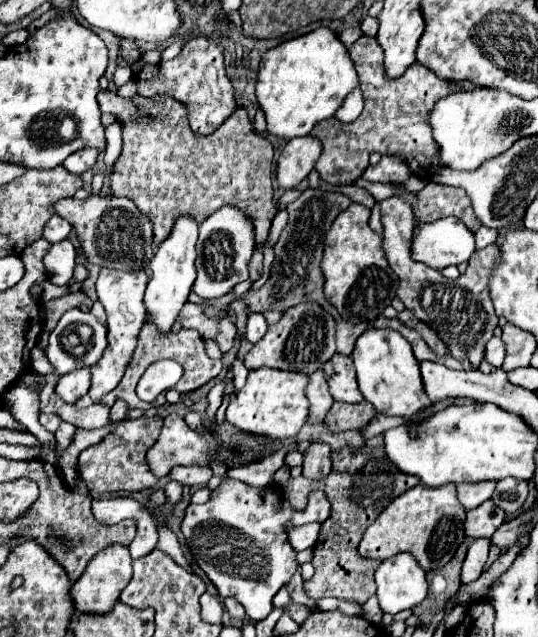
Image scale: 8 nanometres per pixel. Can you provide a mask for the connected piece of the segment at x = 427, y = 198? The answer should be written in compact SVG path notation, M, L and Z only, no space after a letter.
M428 182L428 186L416 194L414 216L420 224L434 222L444 216L456 216L458 220L464 222L464 226L470 232L476 232L482 226L472 210L468 194L462 188L452 188L432 182Z

